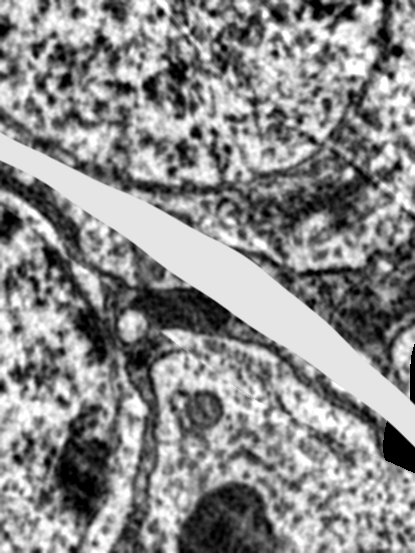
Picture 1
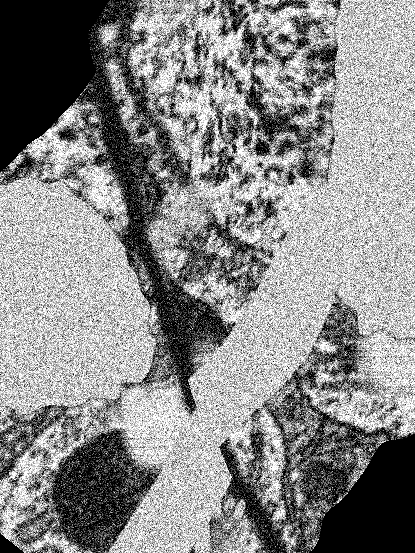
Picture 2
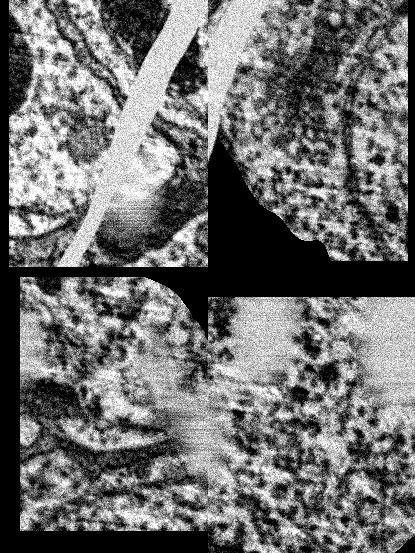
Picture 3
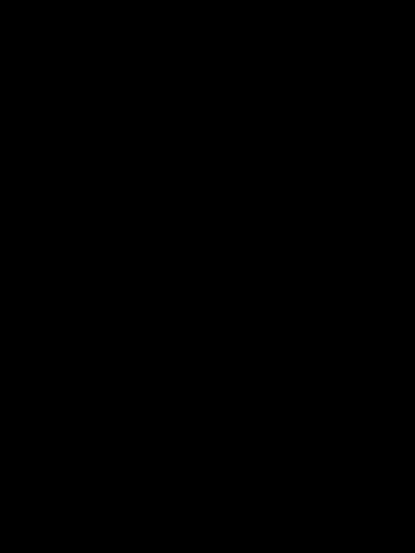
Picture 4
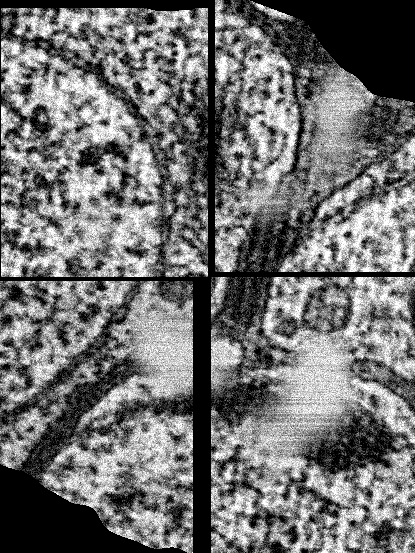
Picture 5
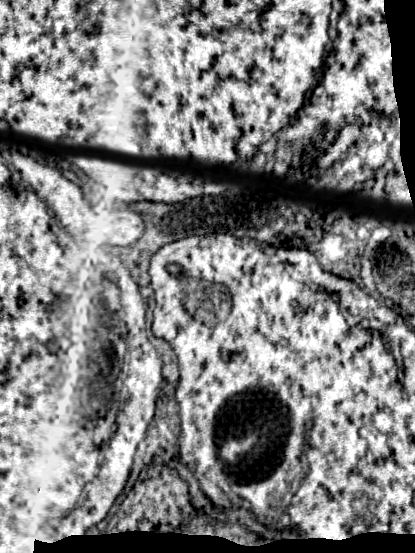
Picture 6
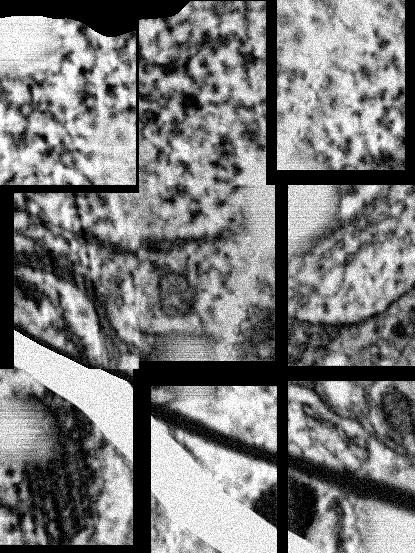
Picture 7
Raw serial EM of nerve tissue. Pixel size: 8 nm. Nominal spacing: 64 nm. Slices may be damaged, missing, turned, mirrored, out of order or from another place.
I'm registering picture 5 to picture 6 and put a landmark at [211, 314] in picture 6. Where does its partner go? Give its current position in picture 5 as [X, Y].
[338, 310]

